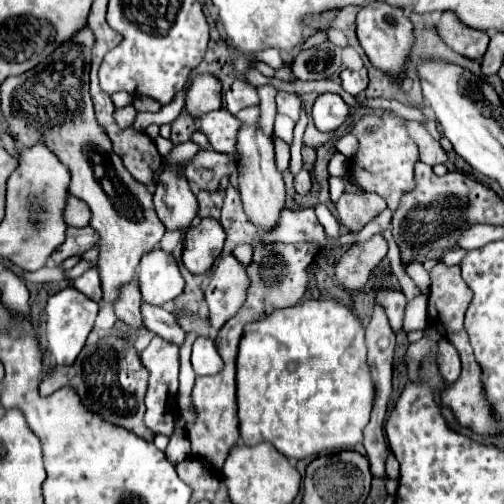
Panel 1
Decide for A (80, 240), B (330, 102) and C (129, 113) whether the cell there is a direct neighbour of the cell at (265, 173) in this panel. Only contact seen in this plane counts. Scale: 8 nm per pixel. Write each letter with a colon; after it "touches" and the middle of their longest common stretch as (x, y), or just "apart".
A: apart
B: apart
C: apart

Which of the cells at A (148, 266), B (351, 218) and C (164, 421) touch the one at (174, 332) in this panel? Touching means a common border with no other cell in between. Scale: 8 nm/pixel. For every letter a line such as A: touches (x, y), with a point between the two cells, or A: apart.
A: touches (153, 305)
B: apart
C: touches (166, 339)

